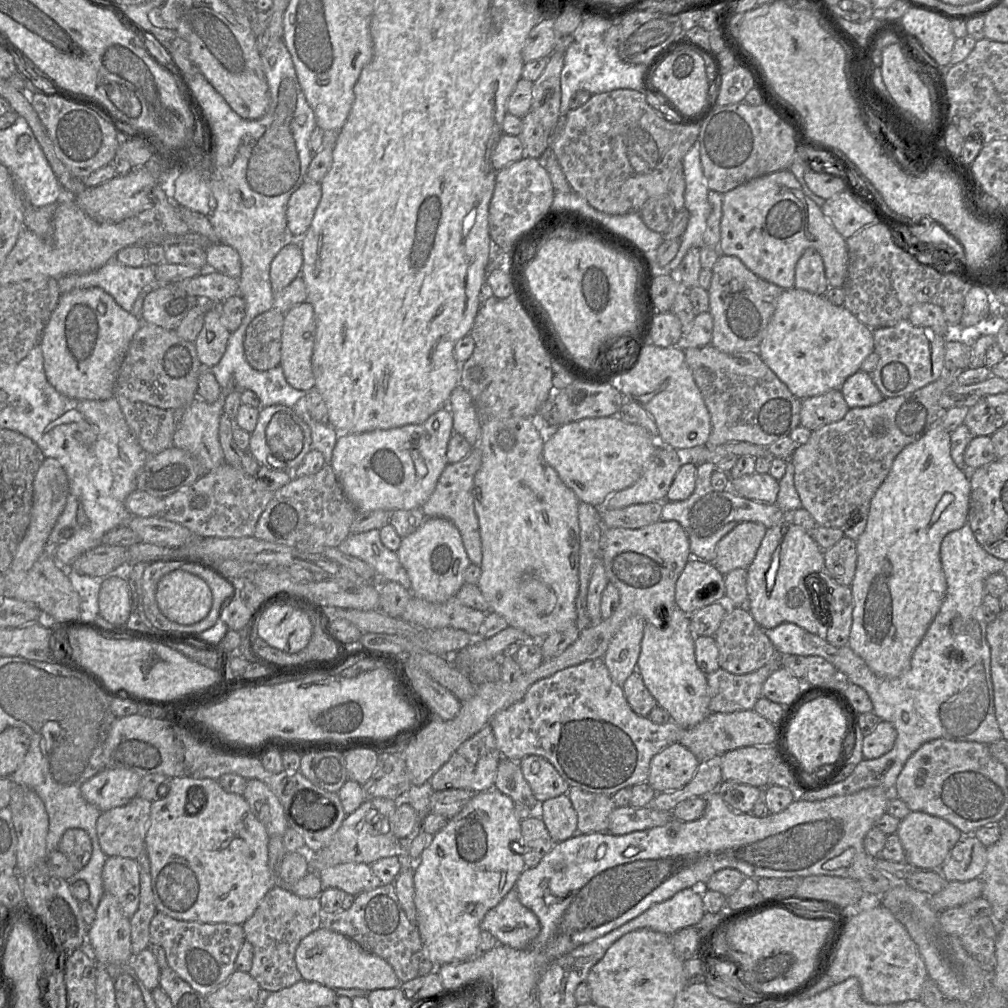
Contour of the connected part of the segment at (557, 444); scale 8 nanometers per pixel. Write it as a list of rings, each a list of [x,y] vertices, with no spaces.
[[[618,416],[584,418],[557,427],[544,442],[544,460],[556,471],[561,481],[574,491],[580,502],[602,507],[604,501],[638,481],[655,449],[656,441],[641,426],[622,421]]]

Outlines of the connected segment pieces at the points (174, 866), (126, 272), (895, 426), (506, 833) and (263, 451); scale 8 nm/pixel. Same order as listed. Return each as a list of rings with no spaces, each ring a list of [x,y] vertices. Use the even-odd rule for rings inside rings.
[[[174,777],[168,780],[168,786],[169,791],[164,797],[151,802],[145,839],[157,912],[181,921],[243,925],[274,887],[281,887],[301,898],[319,897],[323,887],[318,873],[312,869],[294,885],[280,883],[279,877],[272,873],[268,854],[270,836],[243,795],[225,791],[211,778]]]
[[[115,259],[84,274],[68,274],[57,279],[60,294],[75,289],[101,288],[124,310],[131,312],[138,296],[156,283],[155,267],[123,265]]]
[[[944,371],[938,380],[910,394],[884,398],[873,406],[851,408],[840,421],[811,431],[809,440],[796,447],[786,461],[794,466],[794,486],[802,507],[818,525],[843,529],[853,509],[870,506],[896,456],[941,417],[939,399],[956,377],[957,373]]]
[[[496,789],[474,794],[461,812],[433,835],[421,856],[413,859],[416,926],[425,951],[434,965],[465,962],[480,953],[483,918],[515,887],[525,869],[521,820],[515,813],[513,800]]]
[[[288,406],[261,407],[254,431],[250,434],[249,454],[269,470],[288,472],[295,470],[311,450],[310,427]]]

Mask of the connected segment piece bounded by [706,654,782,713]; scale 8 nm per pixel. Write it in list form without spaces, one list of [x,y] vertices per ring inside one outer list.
[[[776,656],[762,668],[744,675],[734,675],[724,669],[708,674],[709,709],[711,713],[733,713],[753,710],[762,697],[762,687],[767,678],[781,666],[781,656]]]

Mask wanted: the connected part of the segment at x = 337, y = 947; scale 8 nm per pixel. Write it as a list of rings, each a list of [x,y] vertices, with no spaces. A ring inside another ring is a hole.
[[[320,927],[303,938],[295,952],[295,963],[303,978],[331,989],[377,989],[400,987],[401,981],[392,966],[383,958],[363,949],[350,938]]]

